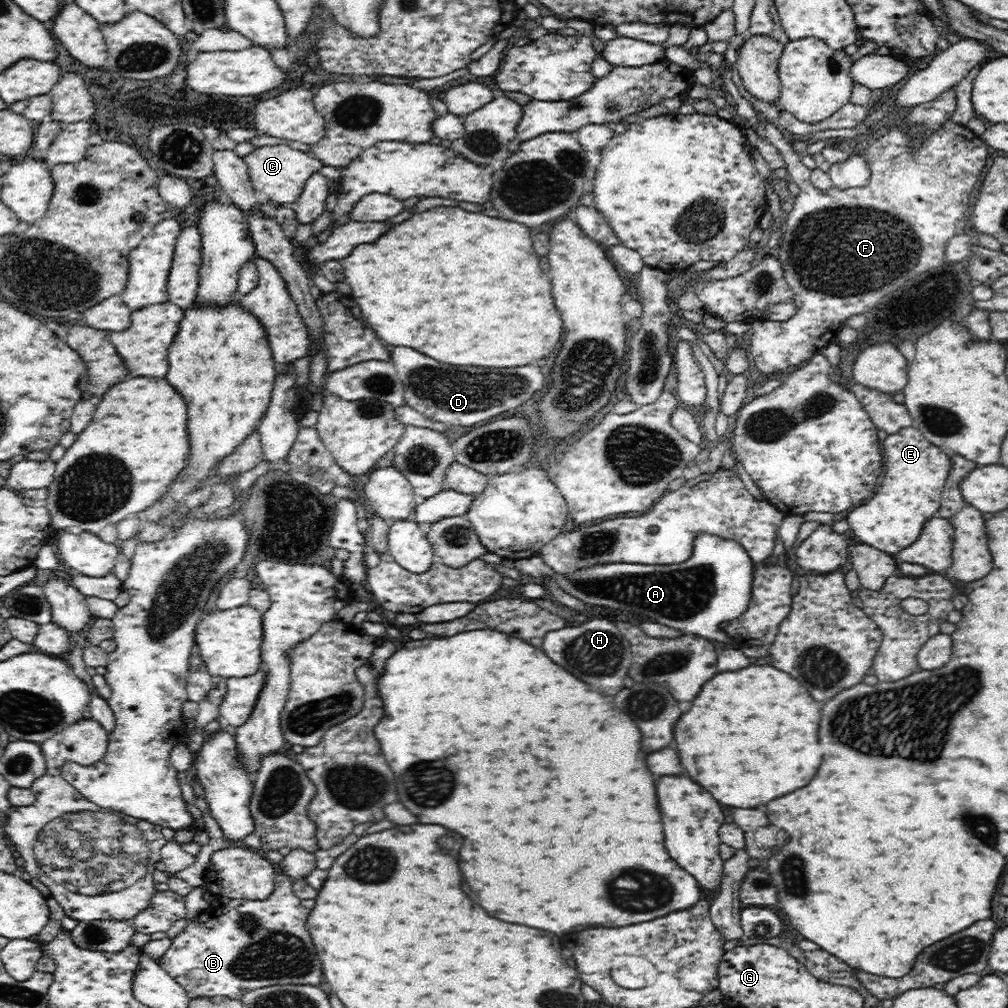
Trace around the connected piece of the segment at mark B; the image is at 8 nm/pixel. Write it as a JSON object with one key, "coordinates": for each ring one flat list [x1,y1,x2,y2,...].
{"coordinates":[[278,874,275,876,275,889,266,900,229,899,222,906,211,905,171,940,171,947,158,960,160,966,186,989,191,1000,218,996,241,999,244,994,257,988,320,984,322,964,312,944,310,932,306,930,306,918,310,910,300,903,302,899,296,896,293,881,286,874]]}

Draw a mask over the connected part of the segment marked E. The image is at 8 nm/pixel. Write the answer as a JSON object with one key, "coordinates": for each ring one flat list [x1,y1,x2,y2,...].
{"coordinates":[[913,426,888,434,882,446,886,468,882,483,868,502,850,510,847,520,850,530,863,544,894,555,918,542,926,520,938,512,951,462,943,449,924,438]]}

